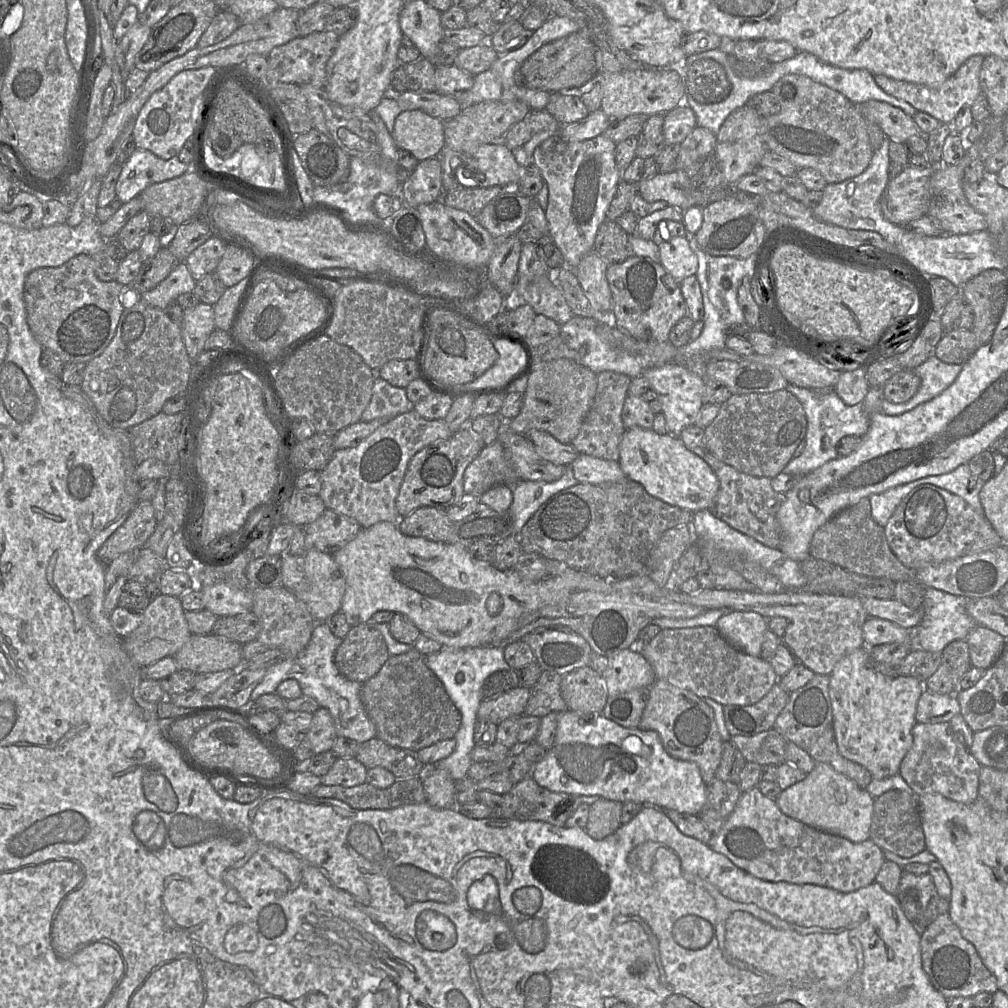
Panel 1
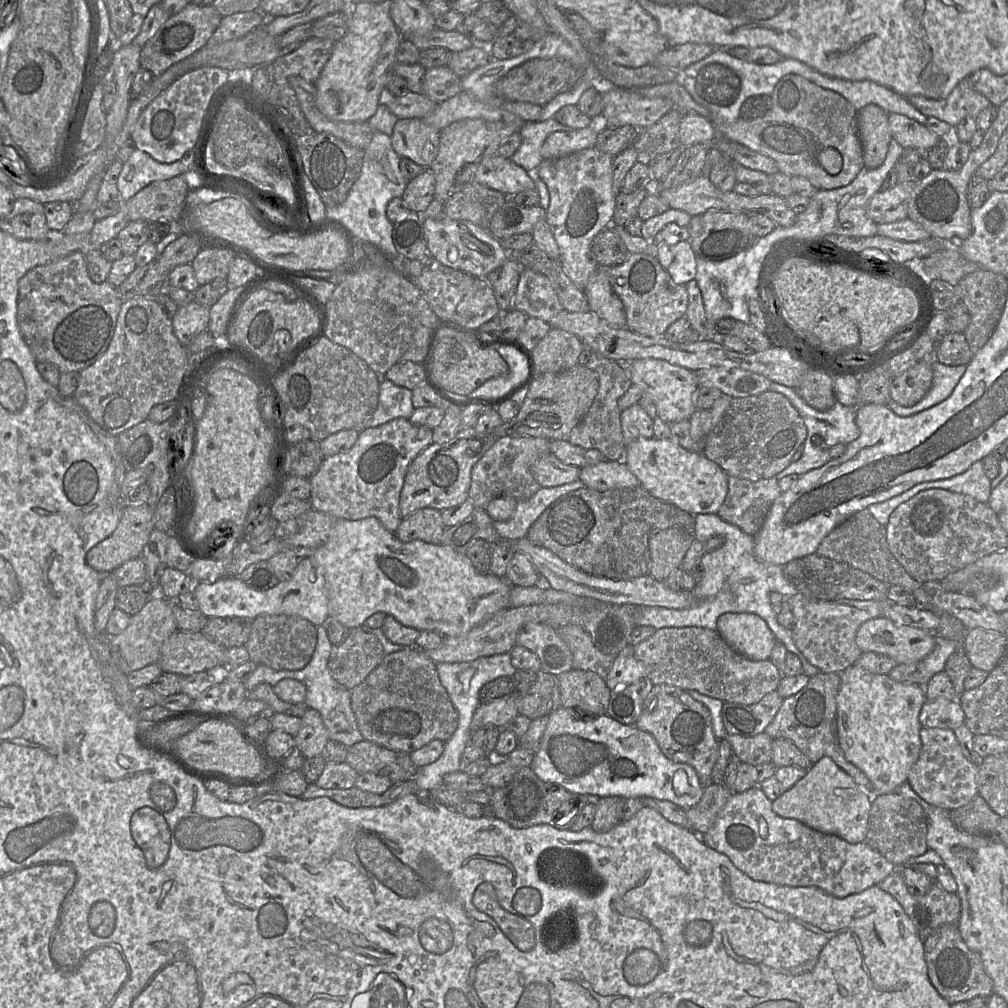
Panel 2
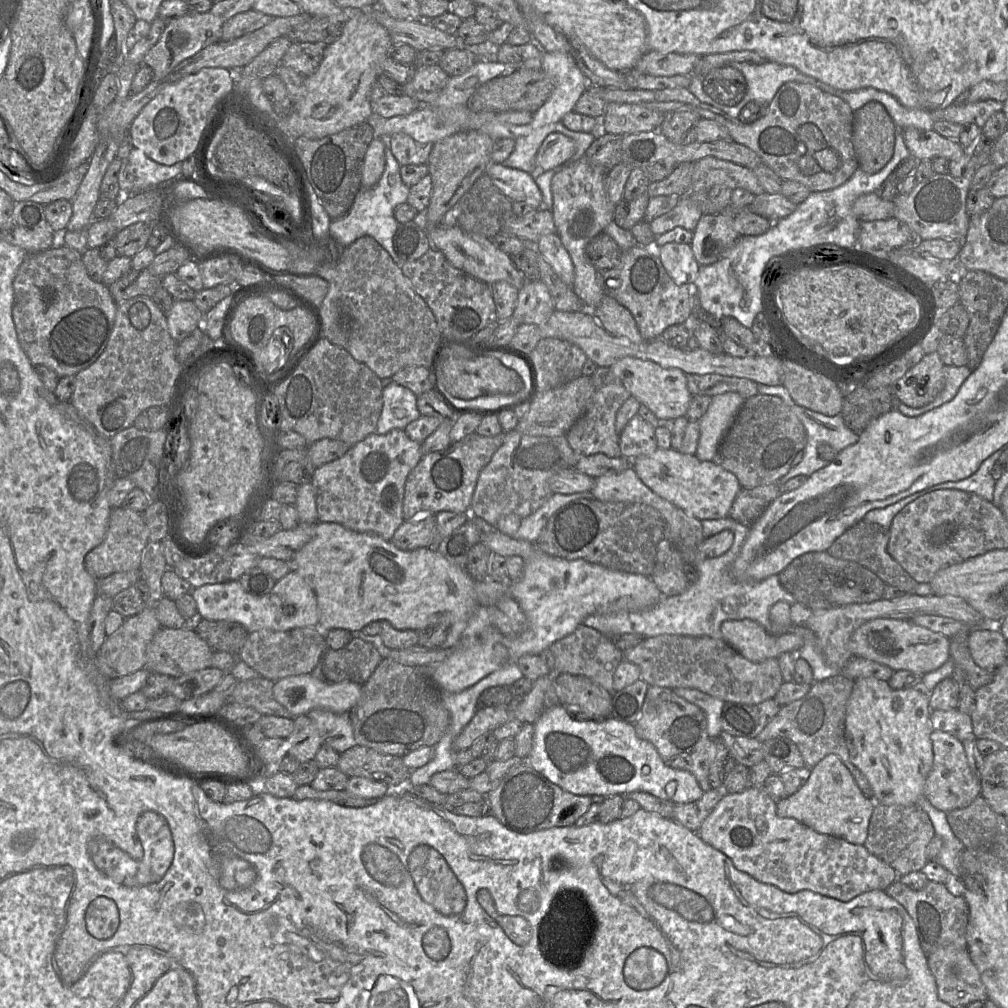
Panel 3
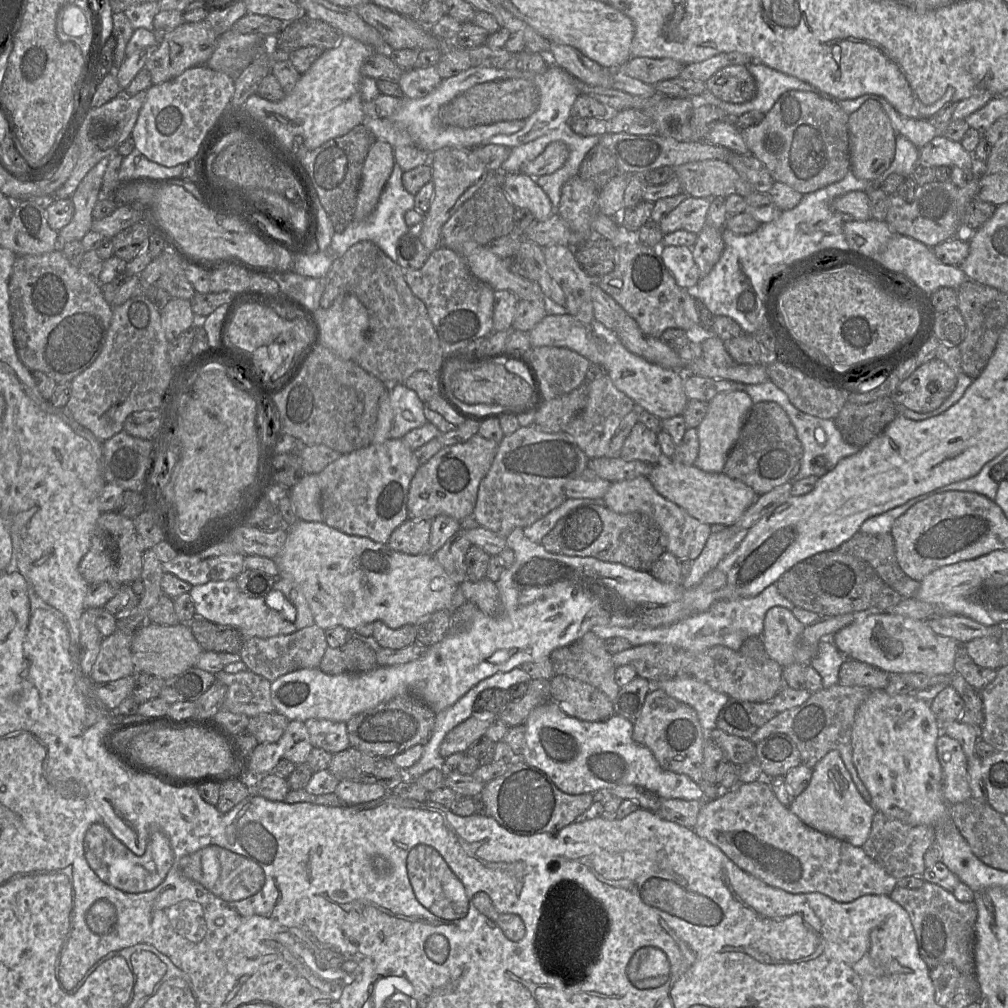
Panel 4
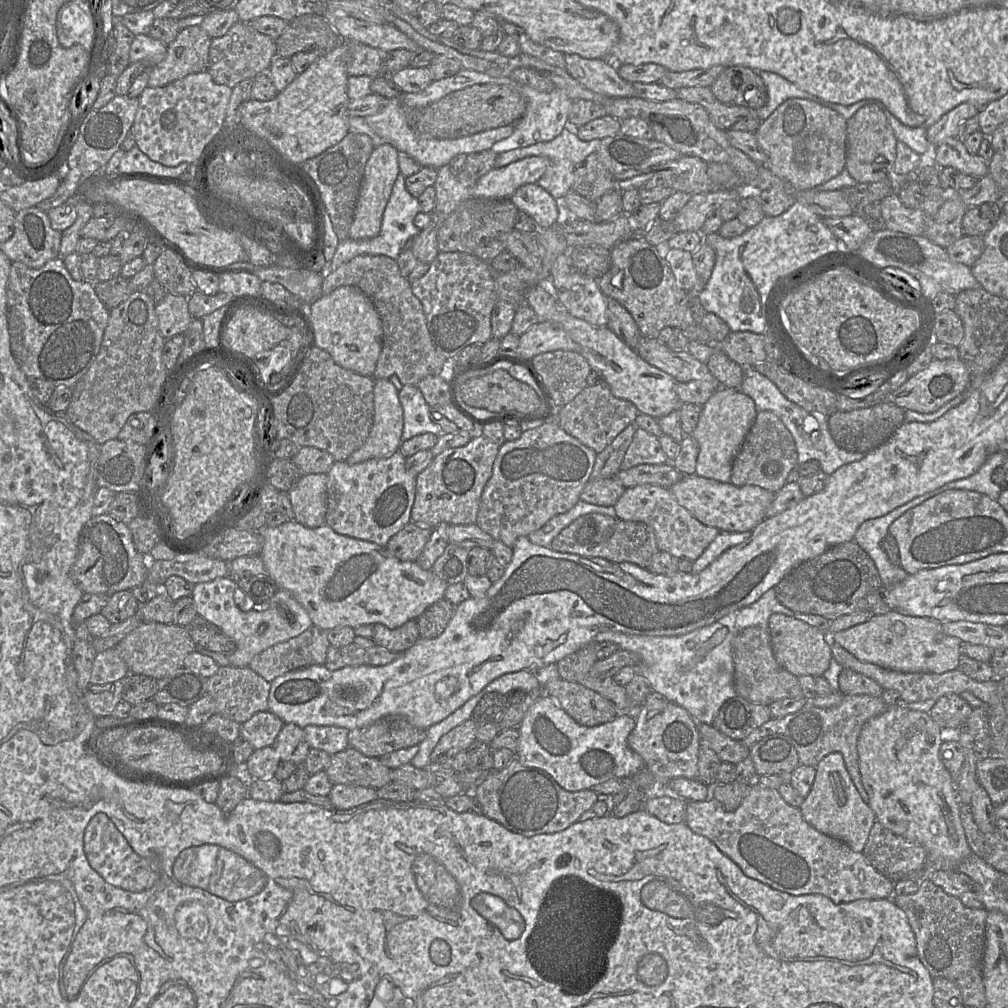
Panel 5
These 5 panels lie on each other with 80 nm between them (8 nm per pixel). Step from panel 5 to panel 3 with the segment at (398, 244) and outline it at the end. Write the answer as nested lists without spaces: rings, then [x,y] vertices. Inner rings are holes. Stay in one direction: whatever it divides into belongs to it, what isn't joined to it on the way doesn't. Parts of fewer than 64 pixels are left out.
[[[382,137],[385,144],[385,171],[378,183],[369,189],[363,189],[357,194],[350,212],[343,218],[332,219],[329,233],[330,244],[338,251],[348,247],[358,238],[370,236],[375,239],[401,268],[401,258],[394,248],[394,236],[399,222],[394,217],[394,209],[399,204],[407,202],[409,187],[404,184],[400,174],[401,166],[391,151],[390,137]]]

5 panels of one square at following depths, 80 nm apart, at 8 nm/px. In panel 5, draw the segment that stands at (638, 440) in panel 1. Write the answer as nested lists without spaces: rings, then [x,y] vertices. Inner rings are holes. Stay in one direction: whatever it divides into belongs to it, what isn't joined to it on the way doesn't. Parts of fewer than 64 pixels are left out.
[[[697,474],[684,477],[669,488],[677,502],[704,525],[723,532],[751,532],[767,518],[775,493],[754,485],[735,486]]]

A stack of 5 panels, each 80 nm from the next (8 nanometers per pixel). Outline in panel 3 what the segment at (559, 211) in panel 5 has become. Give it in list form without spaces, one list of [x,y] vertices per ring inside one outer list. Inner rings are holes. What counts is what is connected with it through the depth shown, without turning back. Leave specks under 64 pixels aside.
[[[491,163],[486,175],[512,202],[523,201],[535,208],[542,206],[542,193],[530,173],[505,166],[503,163]]]

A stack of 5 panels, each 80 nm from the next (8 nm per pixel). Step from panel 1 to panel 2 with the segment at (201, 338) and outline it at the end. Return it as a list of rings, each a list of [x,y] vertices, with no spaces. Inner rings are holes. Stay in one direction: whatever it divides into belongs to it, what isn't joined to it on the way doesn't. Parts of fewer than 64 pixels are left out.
[[[195,301],[179,307],[172,318],[173,331],[183,346],[188,346],[201,332],[208,329],[210,308]]]

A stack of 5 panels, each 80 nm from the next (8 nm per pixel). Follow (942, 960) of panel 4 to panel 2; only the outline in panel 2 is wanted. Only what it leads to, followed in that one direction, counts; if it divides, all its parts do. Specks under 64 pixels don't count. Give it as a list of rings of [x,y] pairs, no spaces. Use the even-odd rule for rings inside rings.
[[[895,870],[877,886],[892,895],[915,925],[921,941],[946,924],[956,925],[961,912],[961,902],[956,893],[945,891],[933,881],[923,895],[909,892],[899,870]]]

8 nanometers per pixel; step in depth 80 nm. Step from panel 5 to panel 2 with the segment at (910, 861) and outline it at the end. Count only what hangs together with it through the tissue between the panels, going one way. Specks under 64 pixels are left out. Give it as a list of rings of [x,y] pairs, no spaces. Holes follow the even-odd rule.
[[[900,792],[882,794],[873,798],[865,843],[896,868],[904,867],[911,858],[921,856],[928,850],[927,829],[927,815],[917,801]]]

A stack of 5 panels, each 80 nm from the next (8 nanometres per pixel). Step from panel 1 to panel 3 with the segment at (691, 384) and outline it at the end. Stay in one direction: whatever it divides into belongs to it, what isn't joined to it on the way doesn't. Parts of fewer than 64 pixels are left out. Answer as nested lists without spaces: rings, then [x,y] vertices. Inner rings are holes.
[[[623,357],[610,366],[628,392],[648,407],[660,421],[686,416],[693,395],[687,386],[687,375],[680,369],[665,368],[653,361]]]

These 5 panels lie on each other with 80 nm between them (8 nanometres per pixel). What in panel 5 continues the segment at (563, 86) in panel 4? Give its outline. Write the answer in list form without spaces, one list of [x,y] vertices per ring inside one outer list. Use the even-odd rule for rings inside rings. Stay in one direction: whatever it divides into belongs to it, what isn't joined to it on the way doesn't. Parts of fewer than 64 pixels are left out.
[[[517,83],[517,87],[511,85],[510,87],[518,91],[526,99],[526,112],[516,125],[514,132],[508,138],[500,140],[493,145],[493,152],[499,155],[510,150],[551,141],[561,134],[568,124],[568,114],[573,103],[573,100],[563,90],[555,87],[550,92],[542,92],[519,83]]]

